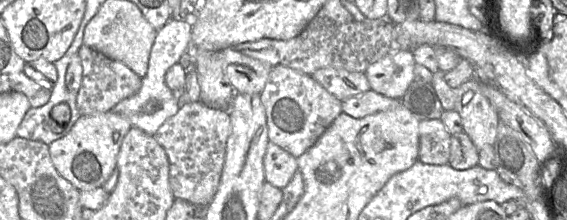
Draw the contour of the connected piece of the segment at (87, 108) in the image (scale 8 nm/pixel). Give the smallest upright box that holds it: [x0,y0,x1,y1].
[76,44,142,115]

